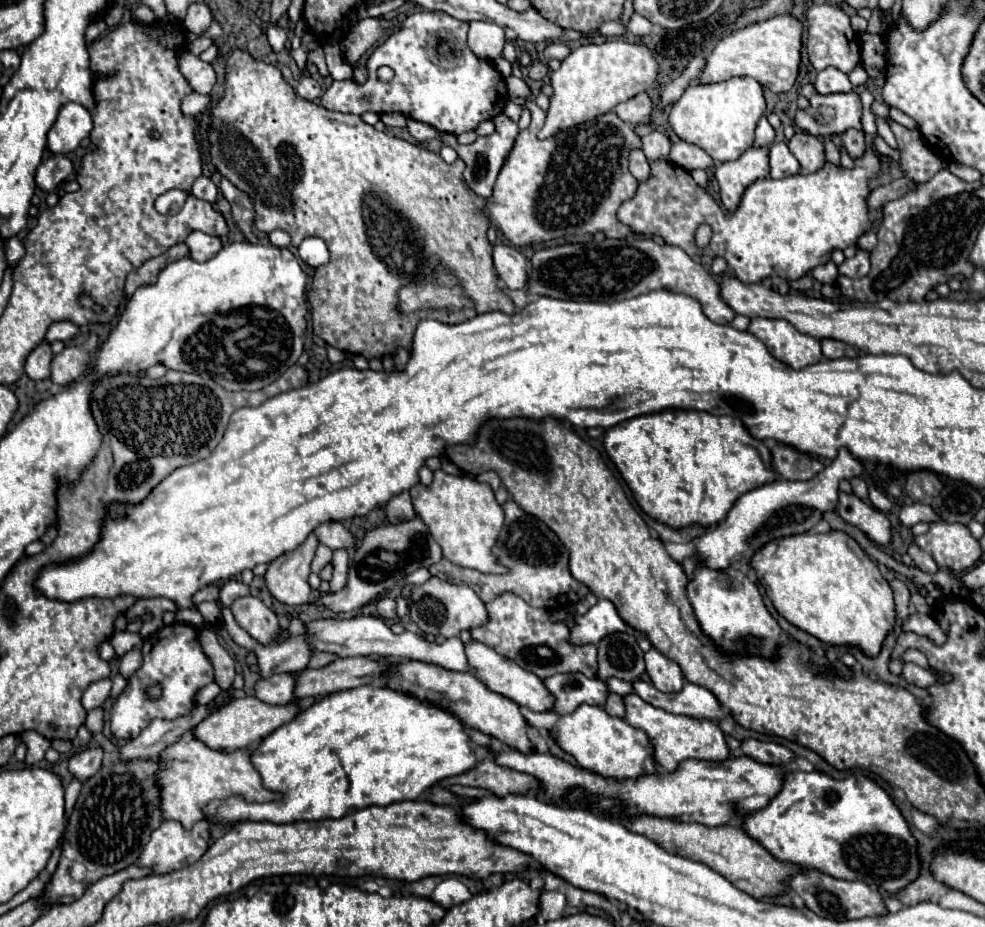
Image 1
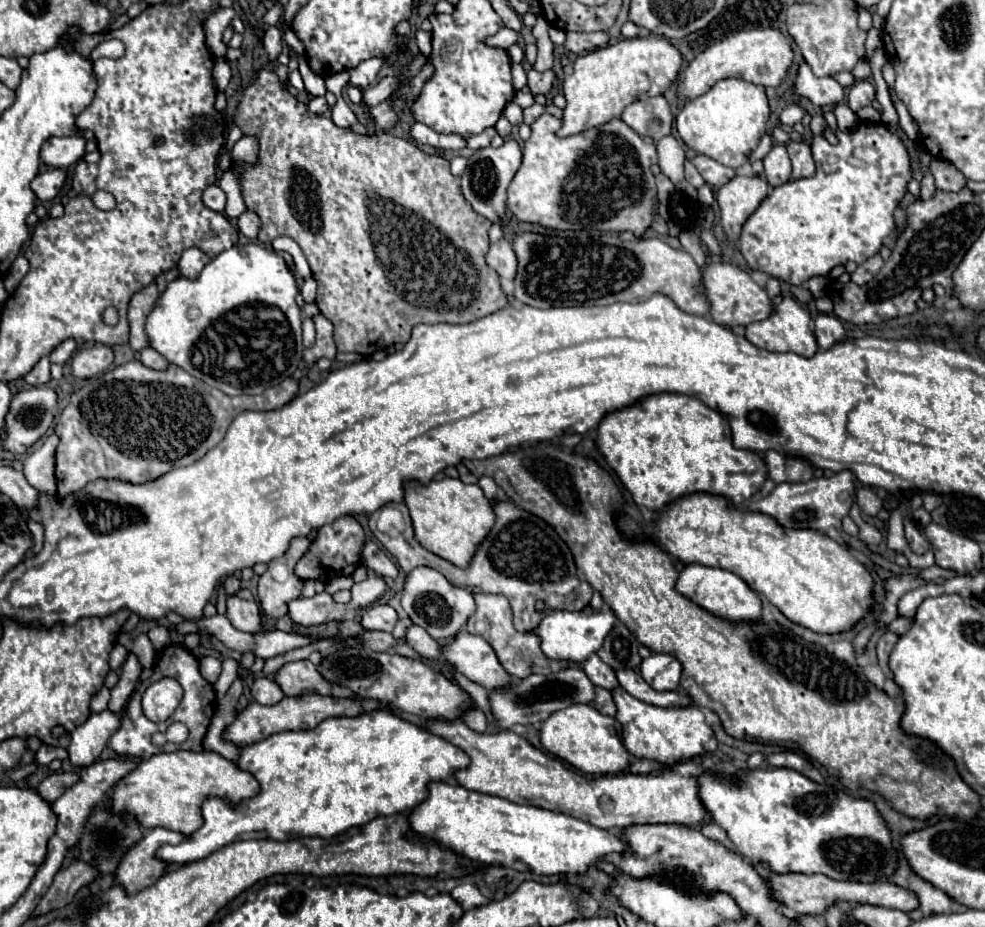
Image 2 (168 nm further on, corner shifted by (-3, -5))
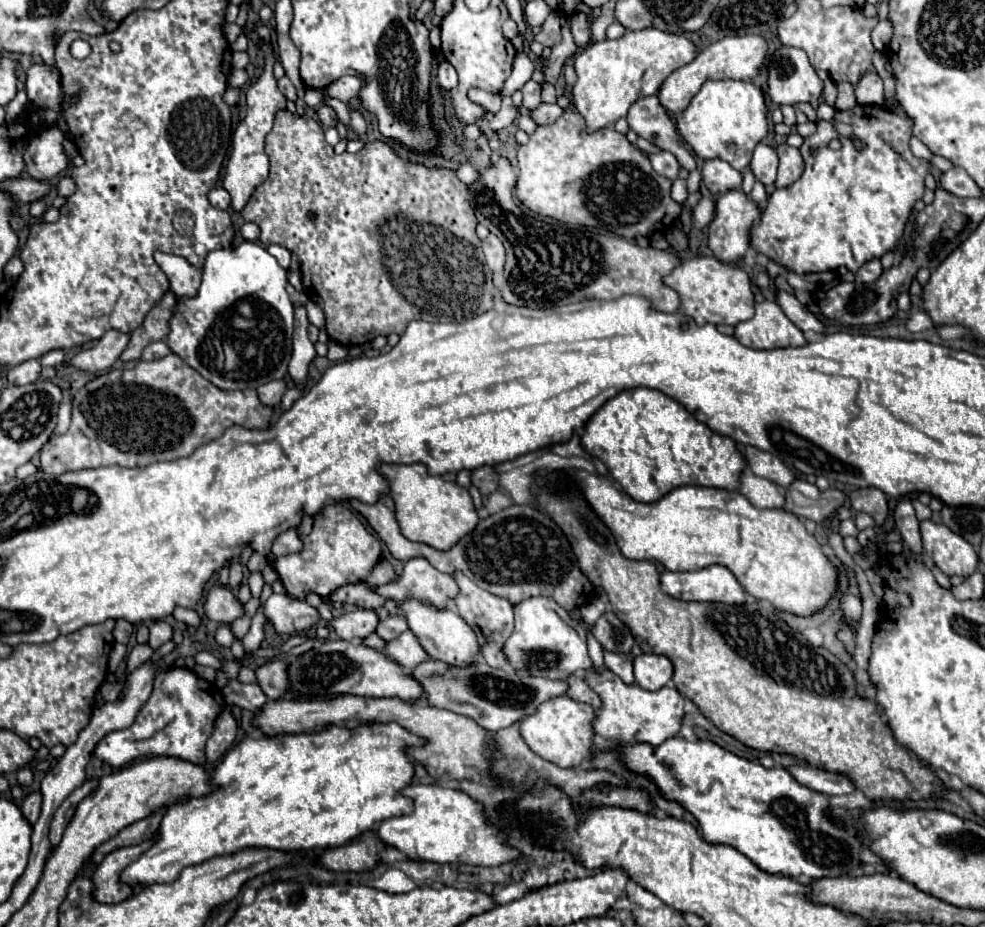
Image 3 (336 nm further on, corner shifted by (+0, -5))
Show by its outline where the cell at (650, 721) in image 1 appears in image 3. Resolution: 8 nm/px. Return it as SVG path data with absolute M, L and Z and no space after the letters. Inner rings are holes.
M587 669L585 671L585 683L599 695L601 699L601 709L595 713L595 721L593 721L593 731L597 735L601 735L607 741L613 743L651 743L651 745L661 745L665 739L679 735L679 727L681 727L681 719L685 715L683 711L683 697L681 693L673 687L673 685L665 685L657 691L645 691L639 685L627 685L623 683L615 673L611 673L609 669L603 669L601 673L595 669Z

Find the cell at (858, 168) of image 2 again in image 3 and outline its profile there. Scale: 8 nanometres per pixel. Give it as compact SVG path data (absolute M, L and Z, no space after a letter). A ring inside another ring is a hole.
M857 105L847 111L835 111L833 121L843 121L853 127L853 133L857 139L863 141L863 149L859 151L855 143L847 137L841 137L833 121L817 121L817 131L809 137L805 137L803 145L799 147L801 157L805 161L805 171L799 181L795 181L789 187L775 189L775 193L769 197L767 207L761 215L759 227L751 231L751 245L755 251L765 253L769 259L777 261L779 265L803 275L803 273L821 273L831 271L837 267L847 267L851 273L857 273L859 267L871 259L883 257L887 251L893 251L905 231L905 223L909 221L909 215L913 211L913 205L923 197L925 191L925 175L931 169L931 163L927 159L915 159L909 163L901 153L897 153L889 143L885 143L879 135L875 135L869 129L869 117L865 113L889 113L881 107L863 107ZM831 139L841 141L839 151L831 151L827 145ZM817 147L817 155L811 155L809 149Z

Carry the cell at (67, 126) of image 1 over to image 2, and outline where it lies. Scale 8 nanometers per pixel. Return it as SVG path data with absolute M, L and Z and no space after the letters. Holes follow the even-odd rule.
M72 133L68 137L60 137L60 139L52 137L42 145L40 159L50 167L64 169L82 159L84 145L86 145L86 139L82 137L82 133Z

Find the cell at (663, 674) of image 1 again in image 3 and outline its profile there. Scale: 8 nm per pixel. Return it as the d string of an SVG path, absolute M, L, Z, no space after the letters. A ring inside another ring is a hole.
M641 653L633 659L635 683L643 689L657 691L665 687L673 677L673 665L665 655L649 655Z

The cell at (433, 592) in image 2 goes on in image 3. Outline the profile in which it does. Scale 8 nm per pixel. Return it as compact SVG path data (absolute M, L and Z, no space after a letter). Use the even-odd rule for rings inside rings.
M413 557L405 563L403 575L395 583L377 585L375 593L395 601L413 597L445 609L447 603L459 593L459 587L451 575L439 573L425 557Z

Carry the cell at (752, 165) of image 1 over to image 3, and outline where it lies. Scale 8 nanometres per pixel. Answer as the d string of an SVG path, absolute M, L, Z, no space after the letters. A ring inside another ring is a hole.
M735 189L735 191L721 195L715 203L715 217L709 223L709 243L707 245L713 251L713 257L719 261L727 261L727 263L739 261L751 247L749 231L757 219L759 219L759 209L751 199L747 199L743 191Z

